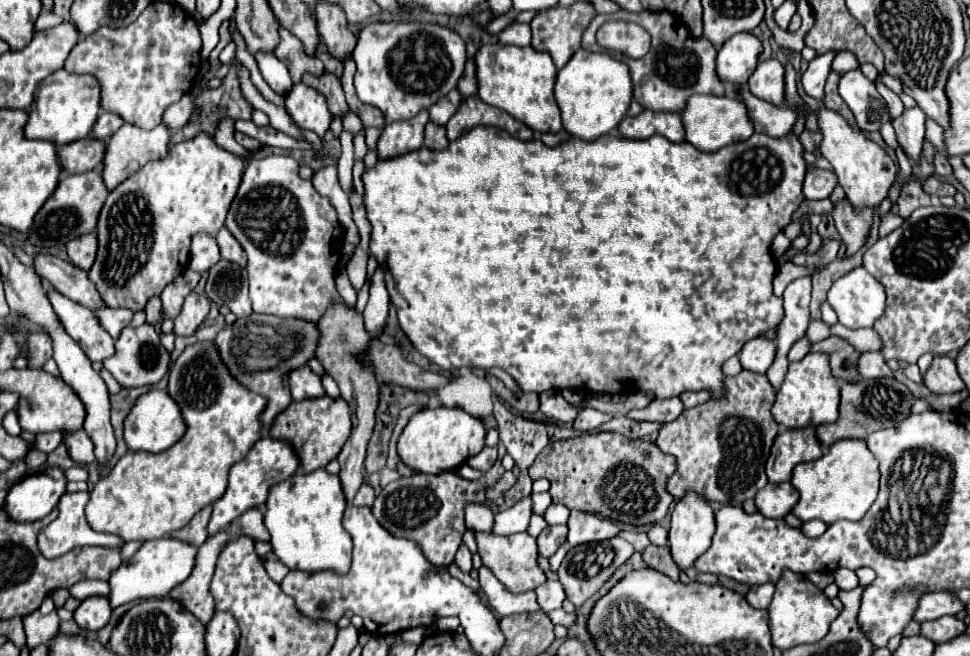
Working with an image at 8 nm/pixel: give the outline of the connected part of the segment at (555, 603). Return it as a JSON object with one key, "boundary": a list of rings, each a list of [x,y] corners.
{"boundary":[[[546,580],[542,586],[536,588],[536,594],[538,594],[538,604],[544,612],[562,608],[562,602],[566,598],[564,588],[558,580]]]}

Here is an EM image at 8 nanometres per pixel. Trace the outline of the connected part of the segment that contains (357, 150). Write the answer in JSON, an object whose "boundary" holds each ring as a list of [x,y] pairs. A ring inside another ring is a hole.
{"boundary":[[[362,128],[354,138],[354,156],[364,158],[366,152],[368,152],[368,148],[366,148],[366,128]]]}

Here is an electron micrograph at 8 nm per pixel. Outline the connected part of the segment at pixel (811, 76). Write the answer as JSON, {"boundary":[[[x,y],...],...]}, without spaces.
{"boundary":[[[828,50],[826,54],[818,54],[806,68],[806,72],[802,74],[802,86],[806,90],[806,94],[810,94],[816,100],[822,100],[824,96],[824,84],[826,78],[830,74],[830,66],[832,60],[838,52],[836,50]]]}

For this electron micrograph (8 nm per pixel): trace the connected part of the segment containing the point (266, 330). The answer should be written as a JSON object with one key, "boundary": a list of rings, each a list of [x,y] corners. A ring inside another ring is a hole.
{"boundary":[[[252,314],[250,318],[238,318],[230,330],[226,326],[214,338],[214,344],[230,376],[240,386],[266,398],[266,408],[260,414],[260,422],[262,432],[268,432],[274,418],[292,402],[290,388],[286,386],[286,374],[314,358],[314,350],[318,344],[318,328],[316,324],[302,320],[284,320],[264,314]]]}

